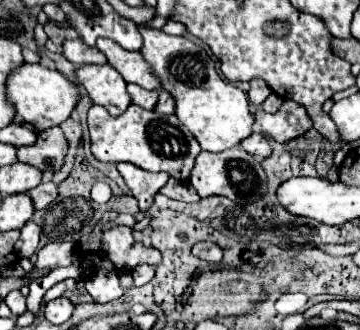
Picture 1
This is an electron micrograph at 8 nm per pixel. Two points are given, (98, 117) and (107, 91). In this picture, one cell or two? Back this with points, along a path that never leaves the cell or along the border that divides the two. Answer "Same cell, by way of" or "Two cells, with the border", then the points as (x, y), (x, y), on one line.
Two cells, with the border (94, 105), (106, 108), (107, 112), (113, 116), (120, 116), (123, 112), (127, 111), (127, 108), (132, 103)

